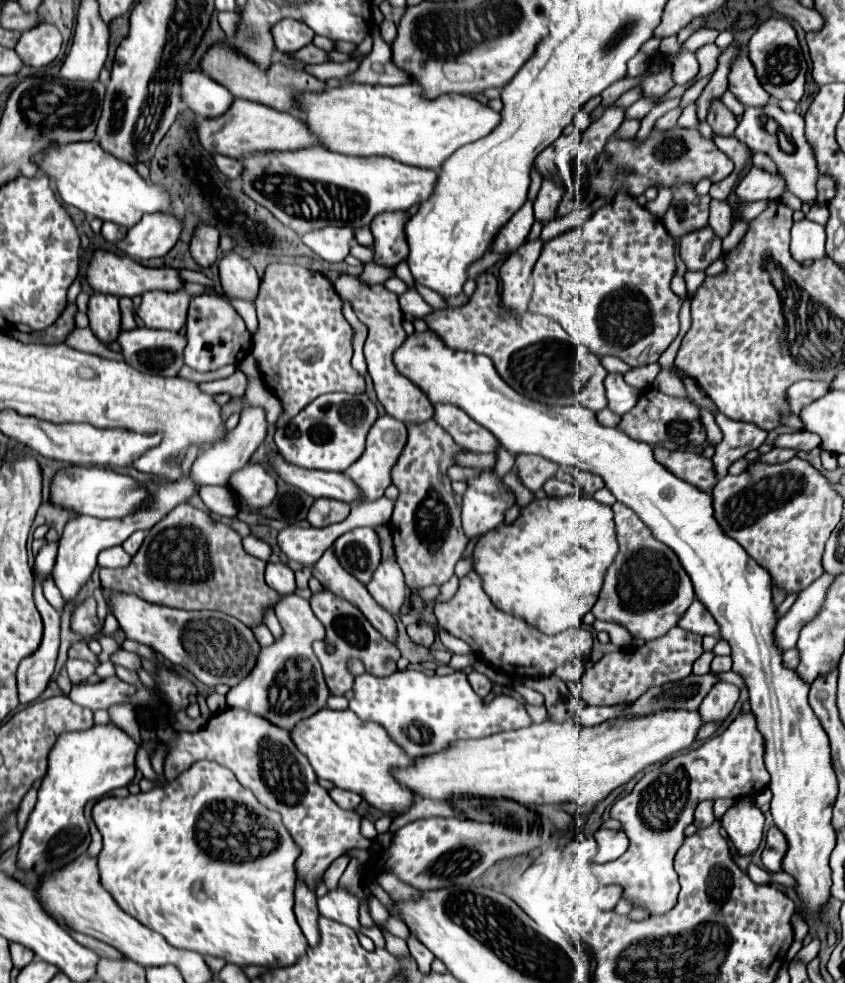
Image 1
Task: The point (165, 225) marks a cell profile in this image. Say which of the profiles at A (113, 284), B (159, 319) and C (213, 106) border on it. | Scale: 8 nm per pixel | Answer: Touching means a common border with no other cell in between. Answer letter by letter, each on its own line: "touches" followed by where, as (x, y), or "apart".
A: touches (128, 256)
B: apart
C: apart

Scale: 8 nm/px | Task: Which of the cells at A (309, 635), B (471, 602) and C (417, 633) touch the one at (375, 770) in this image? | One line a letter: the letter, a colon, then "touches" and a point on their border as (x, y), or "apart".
A: touches (306, 717)
B: apart
C: apart

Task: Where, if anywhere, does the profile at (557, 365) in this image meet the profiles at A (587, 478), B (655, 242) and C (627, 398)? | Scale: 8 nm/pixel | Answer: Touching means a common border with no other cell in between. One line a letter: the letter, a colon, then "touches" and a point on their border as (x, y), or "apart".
A: apart
B: touches (551, 319)
C: touches (605, 390)

